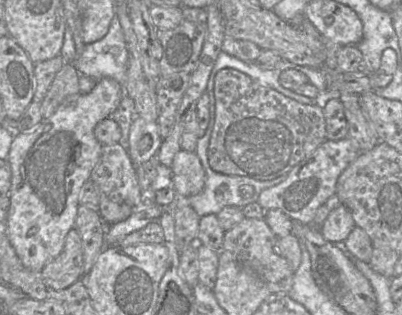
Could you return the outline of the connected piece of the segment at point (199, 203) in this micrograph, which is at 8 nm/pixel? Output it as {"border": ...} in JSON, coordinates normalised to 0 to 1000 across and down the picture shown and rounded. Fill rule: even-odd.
{"border":[[[515,410],[512,419],[507,419],[507,425],[495,435],[490,448],[488,476],[485,476],[485,486],[495,498],[512,549],[510,594],[505,606],[490,619],[460,625],[460,629],[440,625],[435,635],[435,654],[468,651],[478,657],[498,689],[517,679],[540,683],[555,660],[565,654],[590,654],[595,660],[604,660],[622,644],[639,641],[642,622],[654,603],[682,594],[701,581],[711,568],[714,559],[694,559],[677,571],[639,571],[639,568],[627,568],[622,562],[607,562],[607,559],[562,556],[557,549],[525,540],[517,521],[520,429],[522,429],[522,410]],[[604,587],[617,587],[629,594],[627,622],[609,625],[600,616],[600,594]]]}

